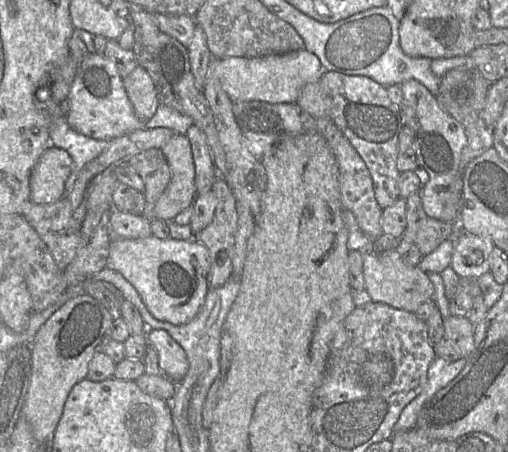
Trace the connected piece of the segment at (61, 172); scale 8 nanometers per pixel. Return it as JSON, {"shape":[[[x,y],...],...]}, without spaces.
{"shape":[[[49,146],[30,177],[31,201],[40,205],[53,204],[62,199],[72,168],[73,161],[64,149]]]}

